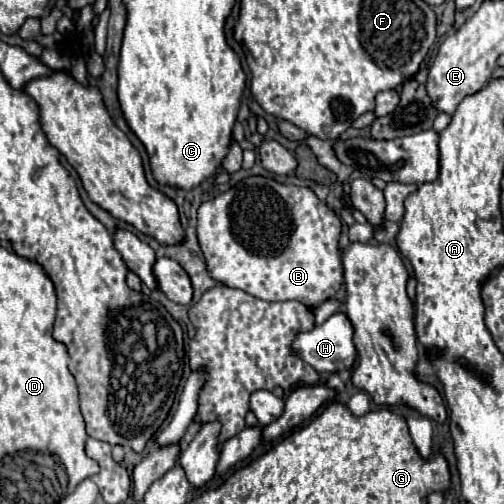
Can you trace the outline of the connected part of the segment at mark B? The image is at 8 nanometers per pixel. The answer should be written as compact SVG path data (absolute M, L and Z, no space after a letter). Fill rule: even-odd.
M248 177L234 185L232 191L202 203L198 209L198 241L212 279L264 301L296 299L310 309L316 309L326 299L334 297L342 285L340 233L340 217L320 201L312 189L278 183L268 177Z

